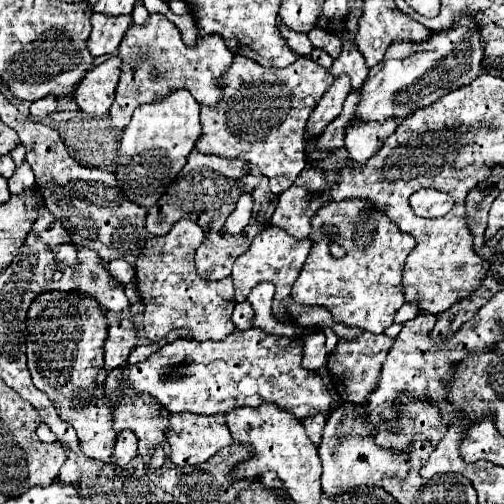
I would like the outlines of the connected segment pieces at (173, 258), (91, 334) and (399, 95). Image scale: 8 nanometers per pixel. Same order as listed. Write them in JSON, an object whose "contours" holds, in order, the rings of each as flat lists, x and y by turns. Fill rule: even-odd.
{"contours":[[[179,220,169,234,153,236,147,240,135,262,135,282,139,298,145,306,143,328,151,342,161,342,171,330,187,330,195,340,225,340,235,324,231,312,235,306,233,282,223,278,217,282,203,280,195,272,195,250,205,242,205,230,191,220]],[[47,292,41,294,29,308,27,314,27,366,33,378,33,384,43,390,53,406,57,408,57,414,63,422,75,428,81,450,87,458,99,460,99,462,111,462,113,456,113,446,115,446,115,436,117,432,113,430,111,424,111,406,115,404,113,398,107,398,105,394,105,378,107,372,103,370,103,344,107,338,107,322,103,316,103,310,99,308,99,302,91,296,83,298,73,298,69,292],[103,398,105,406,95,406,93,400]],[[461,18,455,28,433,34,421,44,401,44,395,42,381,64,369,70,369,76,359,92,357,112,351,124,359,122,387,122,409,118,415,110,439,100,443,94,467,86,481,74,483,42,479,40,479,30,475,20]]]}

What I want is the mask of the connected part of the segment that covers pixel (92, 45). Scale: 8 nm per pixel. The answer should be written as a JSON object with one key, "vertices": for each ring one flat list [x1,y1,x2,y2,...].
{"vertices":[[93,12,91,14,91,36,87,40,87,48,93,56,113,54,117,46,123,40,123,34,127,32,127,26,131,24,131,14,119,16,119,18,107,18,105,14]]}

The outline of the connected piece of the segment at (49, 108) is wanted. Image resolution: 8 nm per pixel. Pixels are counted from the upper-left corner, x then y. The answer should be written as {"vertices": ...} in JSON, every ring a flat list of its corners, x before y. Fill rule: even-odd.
{"vertices":[[47,96,47,98,41,98,41,100,33,102,29,110,31,110,31,116,33,116,33,118,45,118,45,116,51,114,55,108,57,108,57,100,55,100,53,96]]}

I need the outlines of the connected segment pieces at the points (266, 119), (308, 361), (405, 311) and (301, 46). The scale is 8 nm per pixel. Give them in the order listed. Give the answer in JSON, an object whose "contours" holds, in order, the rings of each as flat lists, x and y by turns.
{"contours":[[[235,56,223,80,223,100,215,108,201,108,203,134,195,148,203,154,243,158,255,164,261,174,271,180,271,192,285,192,305,168,305,122,319,98,331,86,331,72,315,64,311,58,299,58,283,70,273,70,259,66,249,58]],[[309,334,303,338,303,360,301,366,305,370,319,370,327,364,325,350,325,334]],[[405,303,395,315,395,323,402,323,412,320,418,314,418,305,416,303]],[[279,24,279,30,281,30,283,40,287,42,287,46,289,46,293,52,297,52,297,54,301,54,301,56,309,56,309,54,311,54,313,46,311,46,311,42,307,40,307,34,295,34,295,30,291,32,291,30,287,30,287,26,283,26,283,24]]]}

